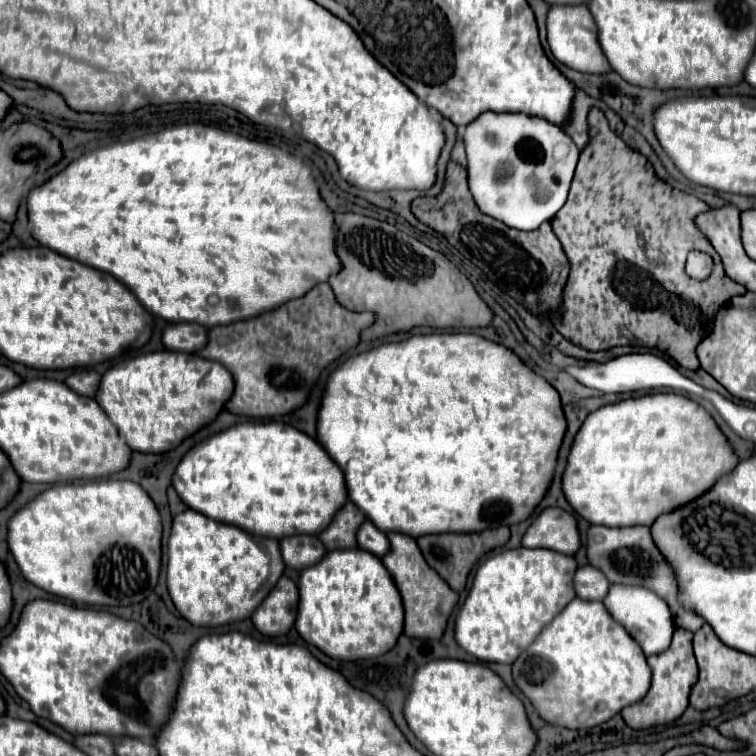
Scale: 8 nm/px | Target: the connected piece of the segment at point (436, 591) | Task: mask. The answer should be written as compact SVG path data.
M386 533L388 541L390 541L390 549L388 553L382 557L382 563L384 567L390 571L400 595L402 595L402 603L404 603L404 633L410 635L410 637L418 637L418 639L440 639L442 633L444 633L444 627L446 627L446 621L448 621L448 615L452 613L452 607L456 605L458 601L458 593L452 591L448 587L448 583L424 561L416 541L404 533Z

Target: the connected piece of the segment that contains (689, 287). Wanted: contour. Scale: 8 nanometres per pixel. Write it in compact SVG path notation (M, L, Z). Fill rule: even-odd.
M598 107L590 111L588 123L592 141L580 155L566 205L552 219L552 229L572 263L562 303L562 319L552 317L552 321L568 341L588 351L606 351L616 345L654 347L670 355L680 367L696 371L700 367L696 347L710 335L718 309L732 297L746 293L744 285L726 275L720 257L712 251L712 243L706 241L706 235L696 225L696 217L708 213L712 207L660 181L648 159L610 131ZM692 249L706 251L714 257L714 271L704 281L696 281L686 273L684 265Z

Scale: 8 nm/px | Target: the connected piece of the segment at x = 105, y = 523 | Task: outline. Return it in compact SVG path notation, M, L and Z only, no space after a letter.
M96 479L94 481L94 489L90 489L90 481L70 481L70 483L56 483L50 489L38 493L32 501L28 501L24 507L20 507L10 519L8 519L8 533L6 533L6 543L8 549L14 557L14 561L18 563L22 575L34 583L36 587L70 599L74 603L84 603L84 605L132 605L132 603L140 603L142 599L146 599L152 591L154 585L158 583L158 573L160 573L160 537L162 537L162 523L160 523L160 515L158 509L154 505L154 501L148 497L148 493L134 481L118 481L118 479Z

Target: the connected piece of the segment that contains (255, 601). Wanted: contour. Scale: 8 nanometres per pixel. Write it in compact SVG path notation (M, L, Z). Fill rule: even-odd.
M186 509L172 519L166 585L178 613L192 625L216 627L246 619L262 603L284 571L278 541L246 533Z

